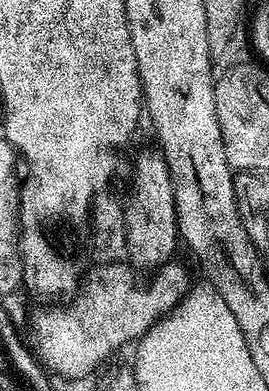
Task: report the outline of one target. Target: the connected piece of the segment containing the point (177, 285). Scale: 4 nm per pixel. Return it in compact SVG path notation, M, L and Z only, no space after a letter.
M166 263L156 270L154 277L157 278L150 283L149 289L140 289L137 286L133 279L134 272L128 264L101 264L80 282L79 288L72 298L74 301L70 305L49 305L46 309L35 310L29 317L27 333L38 336L38 350L41 351L41 354L36 357L38 361L43 366L52 366L52 370L56 370L58 373L84 374L85 369L92 368L93 362L100 360L102 356L109 357L116 345L125 345L128 341L133 343L144 337L145 332L163 314L172 309L190 288L191 280L189 281L188 275L185 274L184 267L173 264Z

